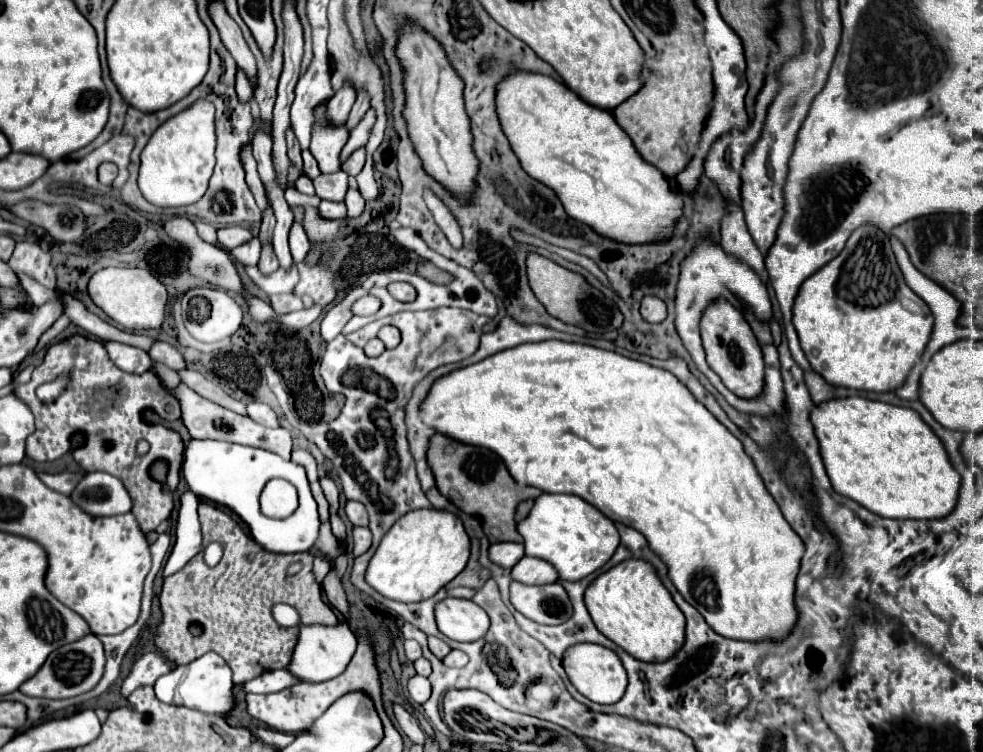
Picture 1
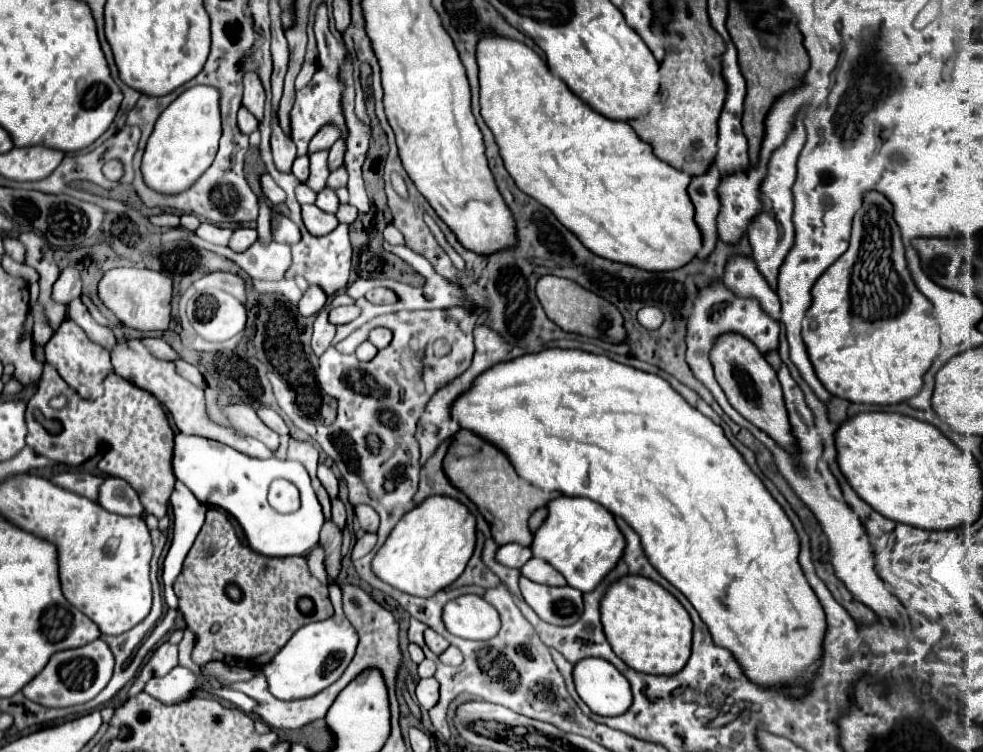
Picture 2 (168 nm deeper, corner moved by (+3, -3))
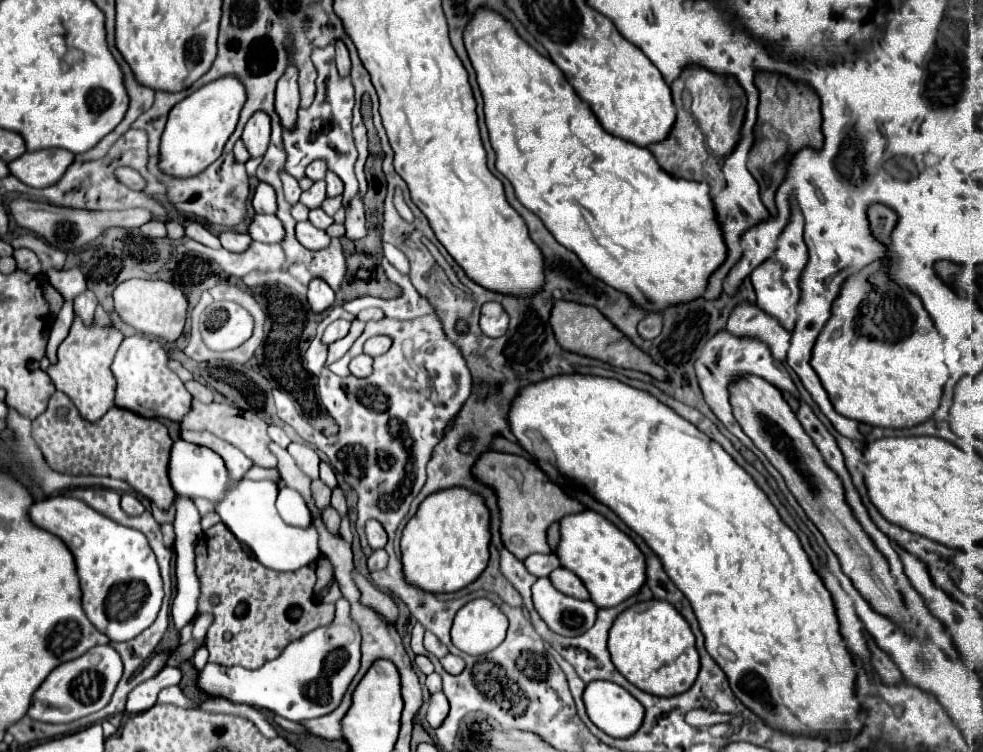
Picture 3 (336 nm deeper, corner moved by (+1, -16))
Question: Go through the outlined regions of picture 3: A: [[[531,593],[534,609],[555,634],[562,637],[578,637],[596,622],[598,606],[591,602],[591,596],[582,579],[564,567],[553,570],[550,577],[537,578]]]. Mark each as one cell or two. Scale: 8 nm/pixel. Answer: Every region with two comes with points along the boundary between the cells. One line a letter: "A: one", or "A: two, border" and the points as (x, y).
A: two, border (550, 577), (550, 581), (560, 591), (579, 599), (590, 600)

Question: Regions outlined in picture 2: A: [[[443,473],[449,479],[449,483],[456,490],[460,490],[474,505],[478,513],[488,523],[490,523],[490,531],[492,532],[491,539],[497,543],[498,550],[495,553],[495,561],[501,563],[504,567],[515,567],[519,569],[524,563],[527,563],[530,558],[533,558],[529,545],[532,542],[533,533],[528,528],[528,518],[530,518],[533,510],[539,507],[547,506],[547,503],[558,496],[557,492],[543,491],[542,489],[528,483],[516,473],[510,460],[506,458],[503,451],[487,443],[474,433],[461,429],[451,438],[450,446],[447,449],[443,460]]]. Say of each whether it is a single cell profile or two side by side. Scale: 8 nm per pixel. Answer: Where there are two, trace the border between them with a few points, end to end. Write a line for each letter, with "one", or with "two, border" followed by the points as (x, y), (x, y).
A: two, border (499, 546), (507, 542), (517, 542), (528, 547)

